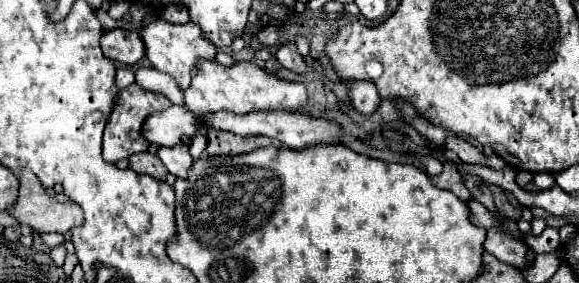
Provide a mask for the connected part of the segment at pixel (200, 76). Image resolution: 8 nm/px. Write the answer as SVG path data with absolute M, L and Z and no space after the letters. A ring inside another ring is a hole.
M199 59L191 71L191 85L184 91L185 107L193 113L215 113L227 109L231 113L243 115L253 111L271 111L271 109L301 109L307 103L307 91L303 83L283 81L253 61L237 61L233 65L221 65L217 61ZM201 105L201 107L195 107Z

